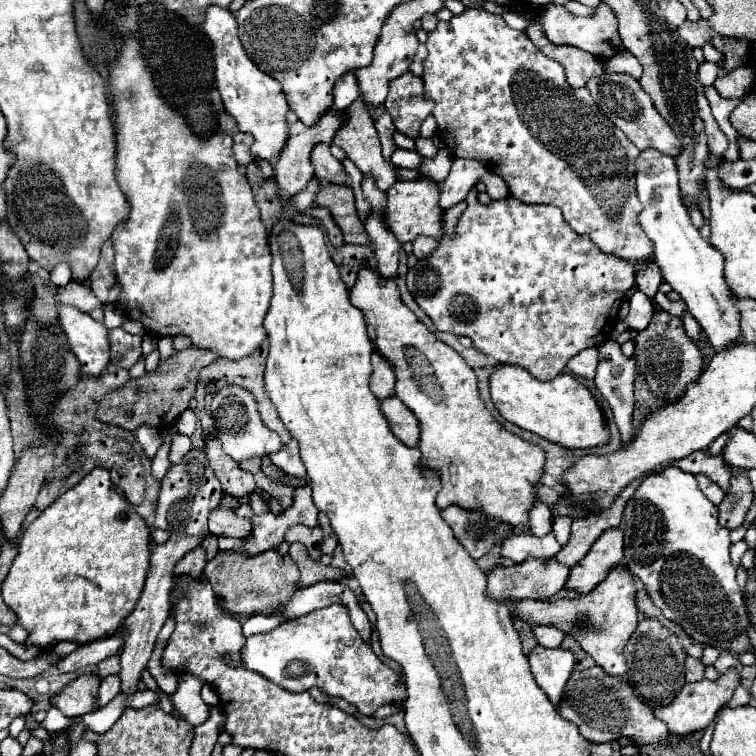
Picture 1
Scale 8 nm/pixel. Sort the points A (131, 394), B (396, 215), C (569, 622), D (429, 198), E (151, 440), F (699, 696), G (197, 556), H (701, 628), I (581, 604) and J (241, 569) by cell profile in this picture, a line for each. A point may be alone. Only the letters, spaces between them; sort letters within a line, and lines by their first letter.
A
B D
C I
E
F
G
H
J

